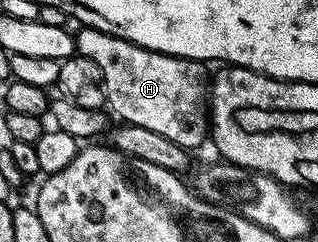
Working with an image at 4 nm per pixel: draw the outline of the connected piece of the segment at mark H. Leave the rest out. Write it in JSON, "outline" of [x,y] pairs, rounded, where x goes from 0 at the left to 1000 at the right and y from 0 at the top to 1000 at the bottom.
{"outline":[[[245,124],[239,215],[324,293],[330,413],[358,488],[381,483],[368,492],[396,517],[462,525],[462,541],[487,541],[597,624],[651,583],[664,550],[664,302],[645,289],[648,256],[453,202],[336,128]]]}

